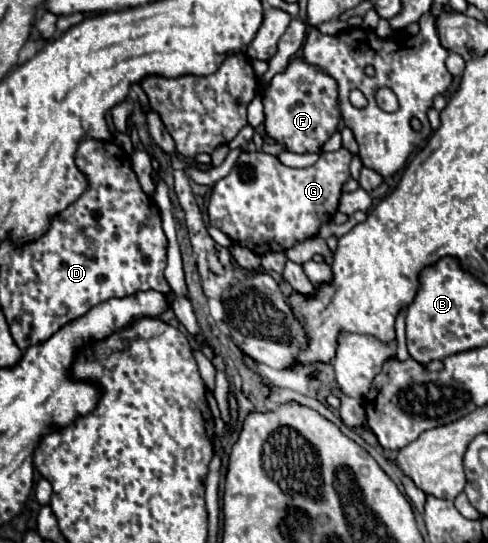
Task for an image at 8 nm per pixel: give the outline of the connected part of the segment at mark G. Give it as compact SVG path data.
M340 148L338 152L322 152L320 160L308 168L288 168L276 156L270 156L262 150L244 150L238 156L230 174L212 186L212 196L208 204L210 224L222 230L234 244L244 246L258 256L266 252L284 252L294 244L312 238L318 232L320 224L334 218L342 194L342 184L350 178L350 160L352 154L346 148Z

